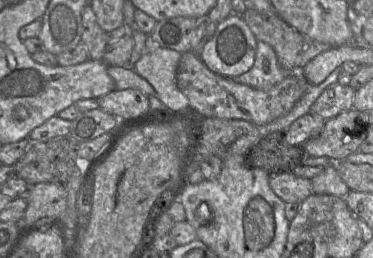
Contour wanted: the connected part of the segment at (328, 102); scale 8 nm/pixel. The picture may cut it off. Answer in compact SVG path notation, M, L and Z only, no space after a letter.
M338 82L329 85L310 108L310 113L328 120L353 108L355 91L347 85Z

